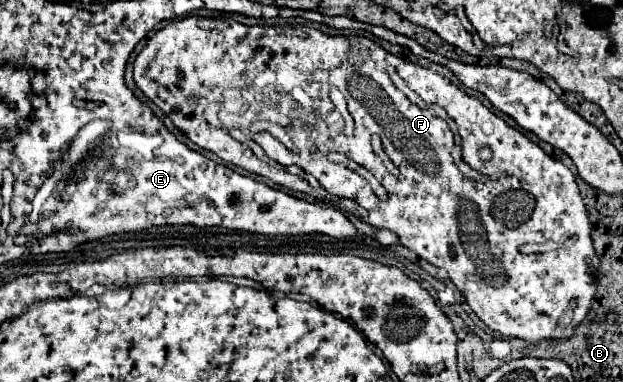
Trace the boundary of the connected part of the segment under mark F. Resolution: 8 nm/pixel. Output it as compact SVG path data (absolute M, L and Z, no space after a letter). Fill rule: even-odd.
M188 16L171 21L166 27L158 30L158 32L148 40L148 44L144 46L144 50L142 50L142 52L136 56L136 60L134 60L134 80L136 80L136 86L138 86L138 88L174 122L174 126L178 126L194 144L198 144L200 148L206 148L206 150L214 152L216 156L220 156L222 160L226 160L226 162L230 162L230 164L236 162L240 168L244 168L244 170L248 170L248 172L252 172L252 174L264 176L264 178L272 180L274 184L280 184L280 186L286 186L286 188L290 188L290 190L304 192L304 194L312 194L312 192L314 192L314 190L312 190L313 187L318 192L318 197L321 201L327 203L337 201L336 197L328 194L322 188L317 179L316 186L310 186L304 178L292 176L292 174L288 174L286 170L276 170L276 168L264 164L262 160L258 160L258 158L254 156L254 152L252 152L246 144L242 144L242 142L238 142L238 140L234 140L234 138L230 136L227 132L229 128L236 128L242 131L242 126L244 126L244 128L247 128L247 134L254 140L254 137L251 136L258 132L250 132L250 126L252 126L254 122L258 122L258 120L270 120L270 122L280 124L282 128L286 128L286 134L288 134L290 140L292 140L292 148L288 148L288 150L292 150L292 152L296 152L296 154L302 154L302 156L306 156L308 160L318 160L326 157L331 162L334 162L334 164L344 164L347 168L350 168L352 172L360 174L360 176L370 184L372 192L378 196L378 200L382 202L382 206L380 206L378 210L368 212L368 210L362 208L356 200L342 198L350 201L350 208L347 206L339 207L338 209L341 211L351 210L351 213L355 214L363 222L369 223L377 228L388 228L388 230L392 230L394 234L398 234L402 246L410 248L412 252L416 252L420 258L428 260L430 264L434 264L434 266L438 266L438 268L444 268L444 270L448 272L450 280L456 284L456 288L464 294L468 306L476 312L476 316L478 316L484 324L488 324L492 330L500 332L504 338L516 336L516 338L524 338L524 340L530 342L530 344L536 344L536 342L542 340L542 338L569 338L570 334L574 333L574 326L580 324L580 322L584 320L584 316L588 314L590 304L592 304L592 298L594 298L594 294L596 294L597 290L600 260L593 247L591 238L592 225L590 224L588 214L586 214L586 208L584 208L584 202L582 202L582 196L580 196L580 192L578 192L578 186L576 186L576 180L574 180L572 172L570 172L562 162L560 162L560 170L558 170L558 162L552 162L552 158L550 158L538 144L534 144L532 140L528 140L528 138L526 138L522 132L518 132L516 128L508 126L500 116L492 114L478 98L472 98L472 96L464 94L456 84L452 84L450 80L442 78L440 74L432 72L430 68L422 68L420 64L414 64L414 62L408 62L408 60L404 60L404 58L392 56L392 54L386 52L382 46L378 46L374 40L370 40L370 38L366 38L366 36L358 36L358 34L352 34L352 36L330 36L330 34L322 34L320 30L314 30L314 28L302 26L302 24L296 24L296 26L290 26L290 24L278 24L278 26L244 26L244 24L238 24L238 22L223 20L221 18ZM272 48L276 48L276 56L274 56L274 58L270 58L270 50L272 50ZM294 90L300 90L300 92L302 92L298 100L294 98ZM260 98L266 98L266 106L262 106L262 104L258 106L258 120L256 120L256 114L244 114L244 102L248 102L248 106L256 106L256 102L260 102ZM218 112L228 112L228 114L232 114L232 126L222 124L222 120L218 118Z

